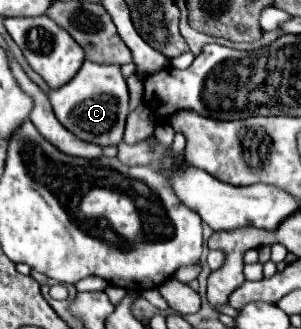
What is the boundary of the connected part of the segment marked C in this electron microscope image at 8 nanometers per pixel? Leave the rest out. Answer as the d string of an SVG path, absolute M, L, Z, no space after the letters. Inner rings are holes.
M84 61L72 81L58 89L50 89L50 103L56 119L78 139L104 145L118 145L124 135L128 115L128 85L120 65L100 65Z

